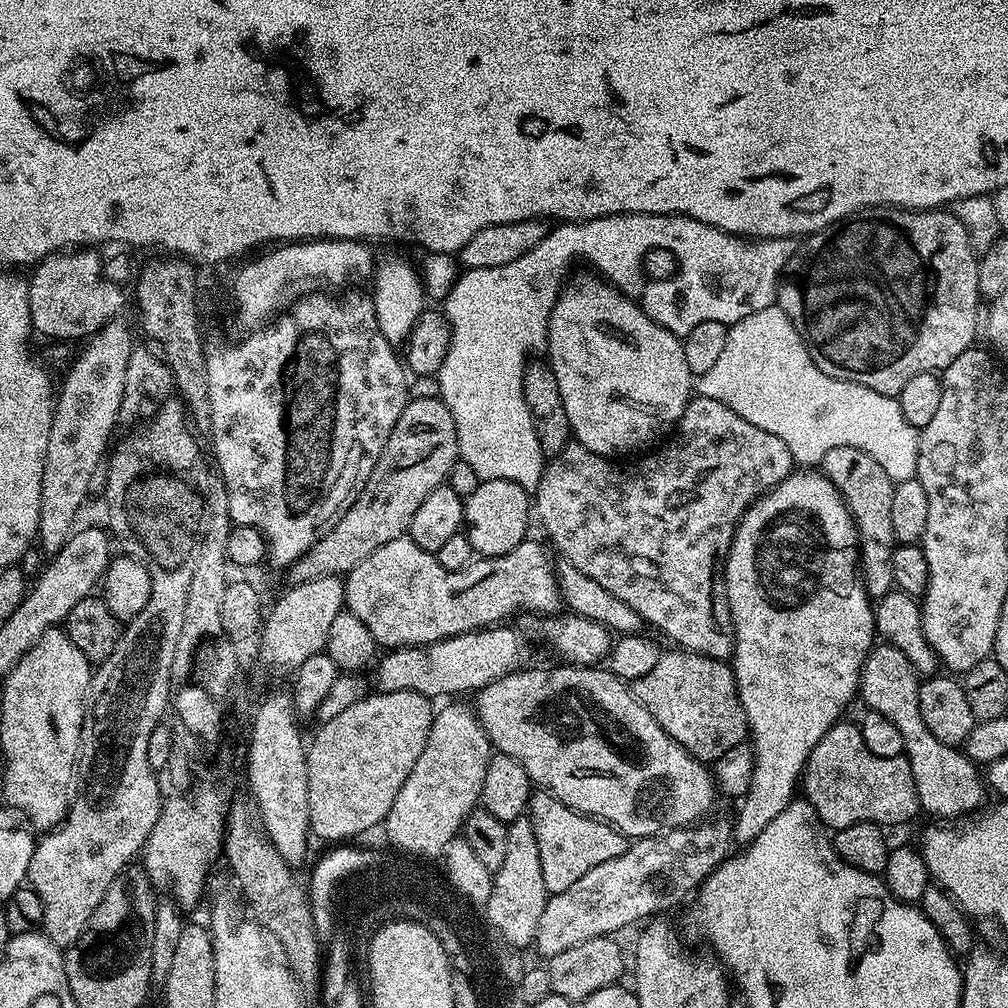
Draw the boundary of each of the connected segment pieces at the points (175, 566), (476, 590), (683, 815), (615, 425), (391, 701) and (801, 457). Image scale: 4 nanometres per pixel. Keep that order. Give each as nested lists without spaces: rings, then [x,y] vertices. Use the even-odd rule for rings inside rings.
[[[166,399],[147,421],[146,427],[148,433],[145,436],[132,436],[121,448],[111,449],[106,460],[108,477],[104,480],[104,504],[108,507],[107,527],[115,543],[116,540],[120,543],[119,551],[125,556],[133,556],[148,569],[152,593],[146,606],[142,606],[142,610],[123,625],[110,658],[103,660],[92,673],[84,726],[80,730],[78,779],[72,793],[72,804],[63,822],[57,828],[45,831],[41,835],[44,837],[36,840],[36,849],[30,858],[27,883],[36,891],[44,907],[42,931],[61,950],[74,944],[88,929],[90,914],[94,914],[98,902],[102,902],[106,890],[110,890],[110,882],[114,882],[116,875],[133,863],[132,856],[141,855],[162,807],[160,784],[156,781],[159,780],[158,773],[150,766],[150,758],[146,758],[146,746],[154,726],[161,723],[163,716],[160,715],[167,708],[169,711],[170,697],[174,692],[174,654],[178,650],[178,638],[182,634],[182,621],[186,614],[186,590],[190,590],[198,546],[202,546],[200,523],[205,496],[210,489],[210,464],[200,453],[197,433],[190,427],[185,406],[179,399]]]
[[[402,535],[394,538],[394,542],[386,542],[386,546],[378,546],[378,550],[374,550],[374,554],[370,554],[370,558],[362,558],[362,562],[358,562],[358,566],[354,566],[354,570],[350,570],[343,577],[344,582],[344,606],[347,612],[354,614],[354,618],[358,618],[366,625],[366,630],[370,630],[370,634],[374,634],[377,645],[381,649],[391,650],[393,648],[410,648],[418,644],[433,644],[439,640],[445,640],[451,636],[461,636],[464,632],[475,633],[481,628],[499,625],[507,616],[519,617],[521,614],[556,614],[561,611],[562,599],[560,596],[560,587],[556,581],[556,569],[554,567],[553,557],[548,557],[549,549],[539,544],[533,538],[526,538],[518,546],[514,546],[514,550],[510,550],[501,556],[486,556],[483,558],[473,559],[462,570],[446,570],[440,563],[436,561],[433,553],[422,550],[422,546],[418,546],[418,542],[414,542],[409,536]]]
[[[604,666],[532,667],[525,667],[519,672],[507,672],[502,678],[490,682],[486,687],[476,692],[474,711],[480,720],[480,725],[486,730],[493,749],[501,756],[509,756],[517,760],[524,767],[529,778],[532,779],[533,785],[551,792],[576,812],[582,812],[586,816],[594,816],[606,824],[611,824],[613,828],[617,828],[628,838],[658,836],[670,828],[687,828],[703,821],[709,815],[707,812],[711,810],[716,796],[718,797],[718,788],[714,783],[714,776],[709,765],[705,761],[694,759],[681,744],[674,742],[674,738],[670,738],[670,734],[666,734],[666,730],[662,730],[662,726],[658,726],[658,722],[654,722],[650,710],[646,710],[638,703],[631,687],[625,681],[619,680],[613,672],[608,671]]]
[[[573,275],[561,287],[560,296],[556,299],[556,305],[552,308],[552,313],[548,319],[548,343],[546,345],[548,357],[546,357],[546,363],[552,369],[554,378],[558,378],[558,394],[562,394],[562,406],[566,406],[566,418],[572,427],[572,436],[575,443],[586,446],[586,450],[590,450],[599,456],[632,458],[637,454],[647,453],[653,445],[663,441],[675,429],[677,422],[680,421],[682,414],[686,410],[689,400],[694,395],[694,377],[690,366],[686,366],[684,341],[681,337],[675,336],[670,330],[664,329],[658,322],[648,318],[635,299],[625,296],[619,288],[609,284],[607,280],[599,275],[591,275],[576,277]]]
[[[380,692],[363,696],[354,706],[342,710],[338,718],[330,718],[319,725],[316,737],[310,740],[308,754],[308,789],[310,790],[311,835],[320,840],[348,840],[360,836],[372,827],[383,825],[388,817],[402,782],[414,770],[422,746],[426,746],[426,734],[430,734],[434,715],[433,701],[417,692]]]
[[[795,328],[792,336],[782,336],[778,338],[778,344],[770,344],[770,352],[734,352],[734,356],[719,356],[714,370],[706,370],[704,376],[699,377],[699,391],[706,398],[714,398],[718,402],[722,402],[726,406],[730,406],[730,410],[734,410],[734,414],[742,414],[742,418],[746,418],[746,422],[754,422],[754,426],[758,426],[758,430],[766,430],[766,434],[774,434],[774,438],[782,438],[782,442],[786,442],[786,446],[790,450],[793,461],[800,466],[816,466],[823,461],[823,458],[829,450],[834,450],[834,446],[854,446],[858,450],[866,450],[874,458],[874,462],[878,462],[878,466],[882,466],[882,470],[886,470],[886,474],[890,474],[893,482],[913,479],[916,475],[916,467],[918,466],[918,442],[920,441],[920,433],[914,426],[910,426],[910,422],[906,422],[906,417],[902,414],[902,406],[899,399],[886,394],[878,394],[878,390],[870,390],[866,386],[862,386],[858,382],[850,382],[849,380],[839,380],[838,378],[830,378],[826,374],[822,374],[822,370],[818,370],[818,366],[810,358],[808,353],[808,345],[804,340],[796,336],[800,332]]]

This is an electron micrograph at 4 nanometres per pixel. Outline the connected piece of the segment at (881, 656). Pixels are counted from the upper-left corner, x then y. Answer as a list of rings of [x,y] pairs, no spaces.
[[[880,642],[868,653],[866,662],[860,671],[859,699],[868,703],[871,711],[883,714],[902,730],[904,755],[910,762],[910,774],[914,774],[914,786],[918,794],[921,809],[929,812],[932,818],[952,822],[965,814],[972,814],[985,803],[986,784],[982,772],[959,747],[943,744],[922,722],[918,706],[921,677],[910,666],[910,661],[902,650]]]

